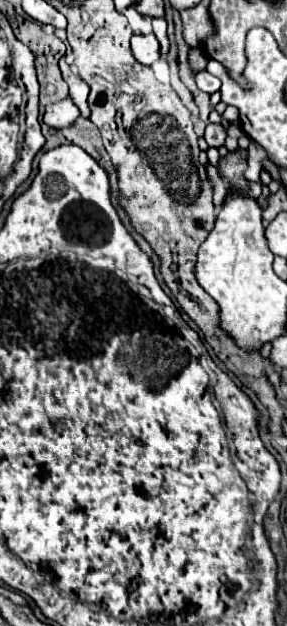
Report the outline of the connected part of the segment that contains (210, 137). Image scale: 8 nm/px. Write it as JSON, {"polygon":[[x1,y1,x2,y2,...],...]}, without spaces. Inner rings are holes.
{"polygon":[[207,124,207,130,205,130,205,142,211,146,211,148,221,148,225,146,225,138,227,138,227,132,221,124]]}

